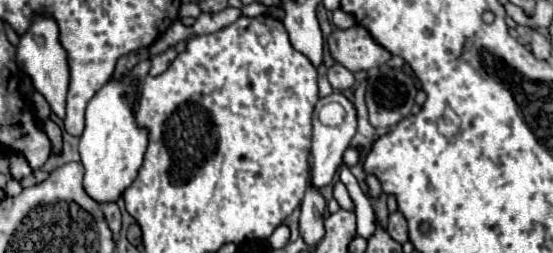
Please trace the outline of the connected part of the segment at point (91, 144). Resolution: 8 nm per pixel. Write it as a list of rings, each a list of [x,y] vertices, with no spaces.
[[[137,63],[123,79],[109,79],[89,101],[85,111],[85,131],[79,141],[81,163],[85,167],[83,187],[99,203],[117,201],[133,183],[147,149],[147,129],[139,127],[133,115],[137,87],[149,73],[149,63]]]

